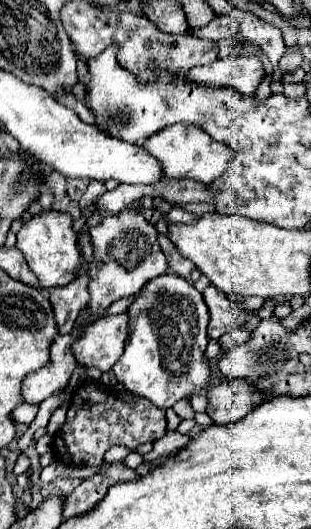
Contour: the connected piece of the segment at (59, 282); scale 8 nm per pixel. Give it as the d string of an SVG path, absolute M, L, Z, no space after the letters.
M49 210L33 216L17 232L17 248L25 254L31 272L39 278L39 288L51 290L55 286L67 286L75 280L81 268L81 252L77 246L77 232L73 230L73 218L63 212Z

